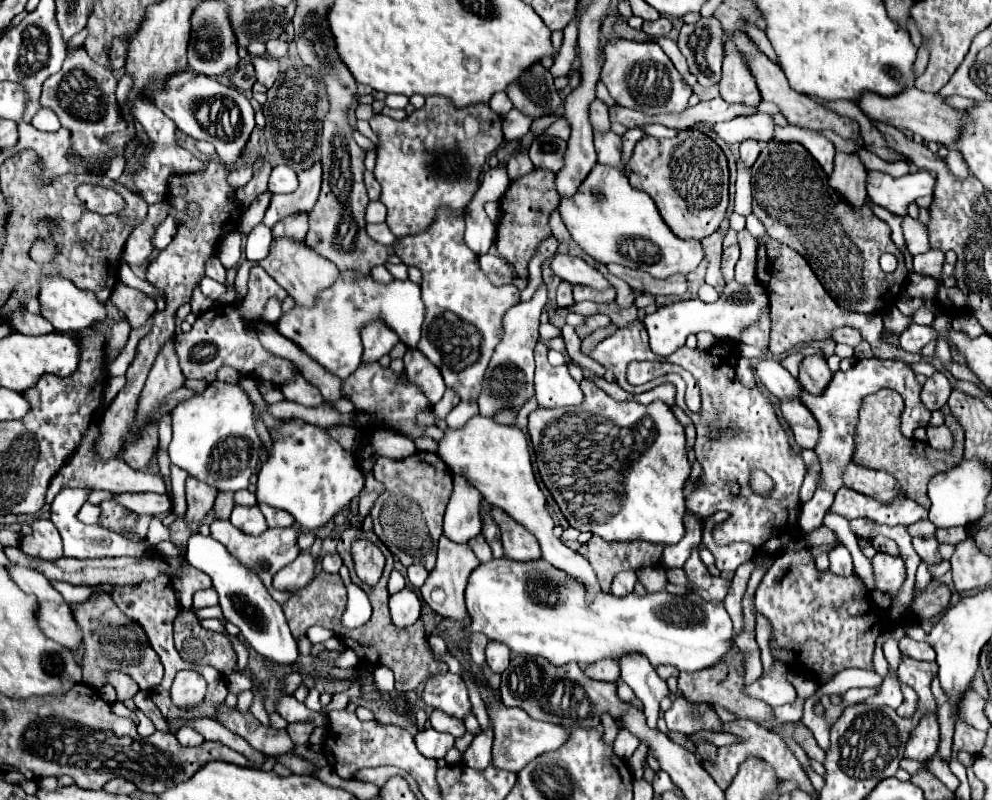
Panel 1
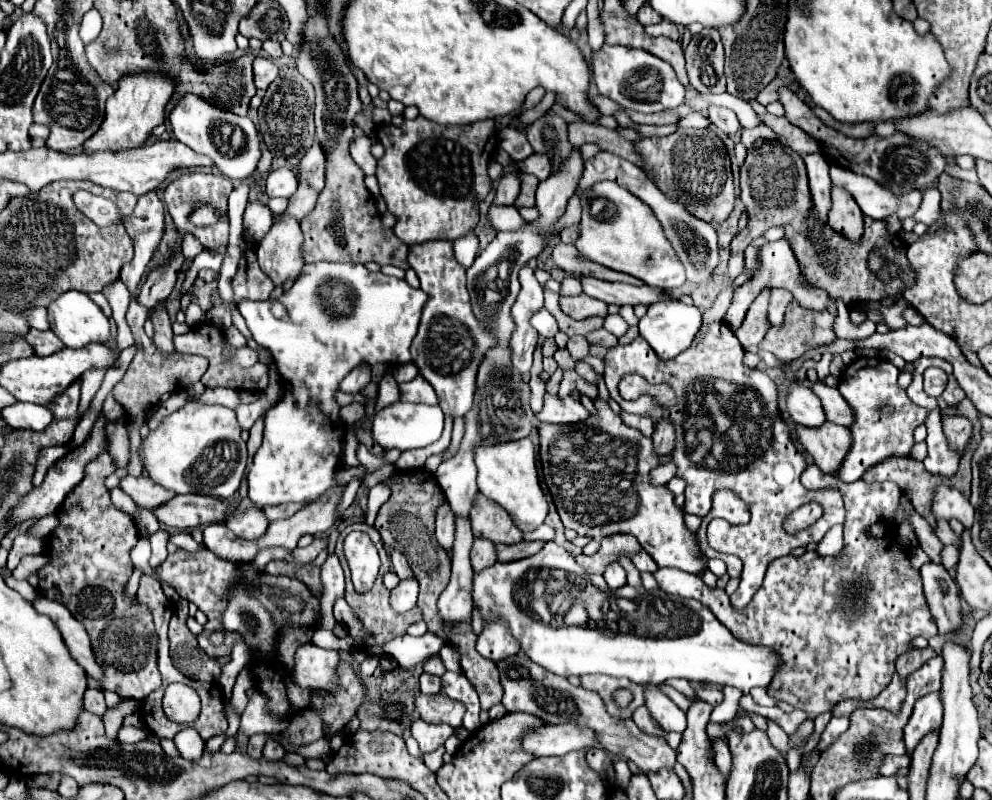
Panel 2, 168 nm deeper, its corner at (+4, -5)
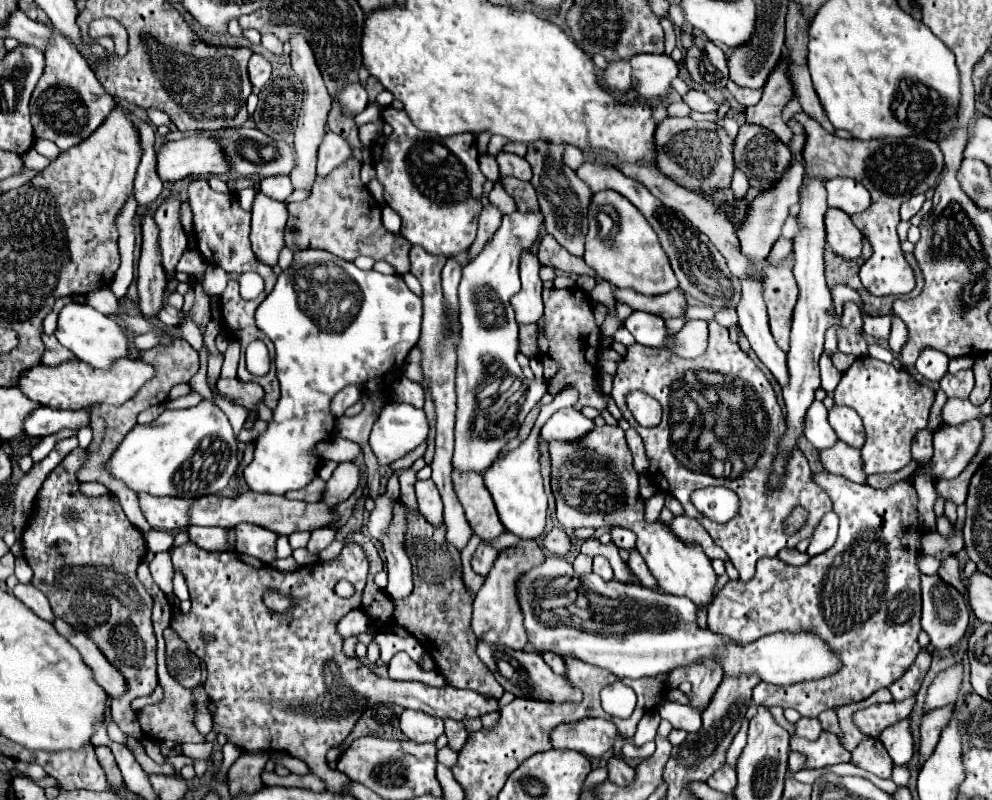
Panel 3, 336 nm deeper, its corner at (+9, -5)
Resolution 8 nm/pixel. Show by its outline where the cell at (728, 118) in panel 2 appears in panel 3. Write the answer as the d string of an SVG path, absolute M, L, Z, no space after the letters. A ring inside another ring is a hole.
M690 90L686 96L684 96L684 102L692 108L692 110L696 110L696 112L718 112L718 108L720 108L720 104L718 102L714 102L706 92L702 92L702 90Z

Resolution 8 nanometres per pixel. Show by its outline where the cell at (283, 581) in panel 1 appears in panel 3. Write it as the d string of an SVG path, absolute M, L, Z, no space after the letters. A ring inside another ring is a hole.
M318 528L318 530L312 530L312 538L310 538L306 550L308 550L310 554L318 556L318 554L334 540L334 536L336 536L336 530L332 530L332 528Z

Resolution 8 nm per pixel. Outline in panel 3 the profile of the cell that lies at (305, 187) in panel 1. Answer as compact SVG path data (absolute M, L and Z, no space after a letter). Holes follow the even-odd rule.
M328 132L318 148L318 166L316 166L316 174L318 176L328 176L330 170L334 170L336 166L340 166L346 158L350 158L352 150L350 144L334 132Z

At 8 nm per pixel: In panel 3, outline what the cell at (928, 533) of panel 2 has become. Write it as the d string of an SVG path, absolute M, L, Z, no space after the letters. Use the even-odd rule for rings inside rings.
M946 556L944 560L940 560L940 570L938 570L938 576L952 584L954 588L958 588L962 594L966 594L966 588L964 588L964 582L960 578L960 568L958 568L958 560L954 556Z

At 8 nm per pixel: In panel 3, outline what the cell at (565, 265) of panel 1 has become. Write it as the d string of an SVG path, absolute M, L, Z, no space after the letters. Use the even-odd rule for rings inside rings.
M616 288L614 290L614 300L622 302L622 304L628 304L632 310L644 310L644 312L656 314L664 320L680 316L684 306L686 306L686 298L680 292L680 288L670 290L666 294L660 294L660 296L644 296L644 294L638 294L636 290Z

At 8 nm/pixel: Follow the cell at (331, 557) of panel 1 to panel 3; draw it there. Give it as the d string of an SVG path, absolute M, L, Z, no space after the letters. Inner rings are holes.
M332 542L328 548L324 548L322 552L320 552L320 556L318 556L318 560L320 562L330 562L330 560L334 560L338 554L340 554L340 550L342 550L342 542Z

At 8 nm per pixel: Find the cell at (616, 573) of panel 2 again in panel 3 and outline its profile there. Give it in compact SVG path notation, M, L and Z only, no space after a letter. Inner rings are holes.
M596 556L596 558L594 558L594 572L596 572L598 576L602 576L604 580L612 580L612 578L614 578L612 566L610 566L610 562L608 562L604 556Z

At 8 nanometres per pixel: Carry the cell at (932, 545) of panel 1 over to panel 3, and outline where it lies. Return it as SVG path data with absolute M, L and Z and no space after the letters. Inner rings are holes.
M922 574L920 588L922 588L922 628L930 636L930 644L936 646L936 650L954 646L958 640L964 638L968 626L968 606L964 602L964 596L954 586L946 584L938 574L934 576Z

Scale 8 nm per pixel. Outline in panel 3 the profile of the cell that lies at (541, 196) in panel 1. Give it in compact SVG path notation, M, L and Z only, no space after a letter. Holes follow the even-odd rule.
M508 176L508 178L502 178L502 186L516 200L520 212L528 212L528 210L536 210L538 208L536 190L532 188L530 182L524 182L524 180Z

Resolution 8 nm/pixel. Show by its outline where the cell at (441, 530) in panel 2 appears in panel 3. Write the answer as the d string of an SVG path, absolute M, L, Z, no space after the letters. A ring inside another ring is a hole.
M418 480L416 482L416 498L418 498L420 514L434 528L440 528L444 524L444 520L442 520L442 502L440 502L436 484L432 480Z

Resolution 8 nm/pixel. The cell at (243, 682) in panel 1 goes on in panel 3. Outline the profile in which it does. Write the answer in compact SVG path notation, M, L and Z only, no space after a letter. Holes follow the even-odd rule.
M185 743L182 745L182 751L185 756L188 756L193 759L206 760L211 755L213 748L213 743Z

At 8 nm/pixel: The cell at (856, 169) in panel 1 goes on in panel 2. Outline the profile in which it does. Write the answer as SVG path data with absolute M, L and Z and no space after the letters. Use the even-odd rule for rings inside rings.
M843 188L831 190L831 212L829 212L829 226L839 232L841 236L849 238L851 242L861 242L863 234L863 214L851 194Z

